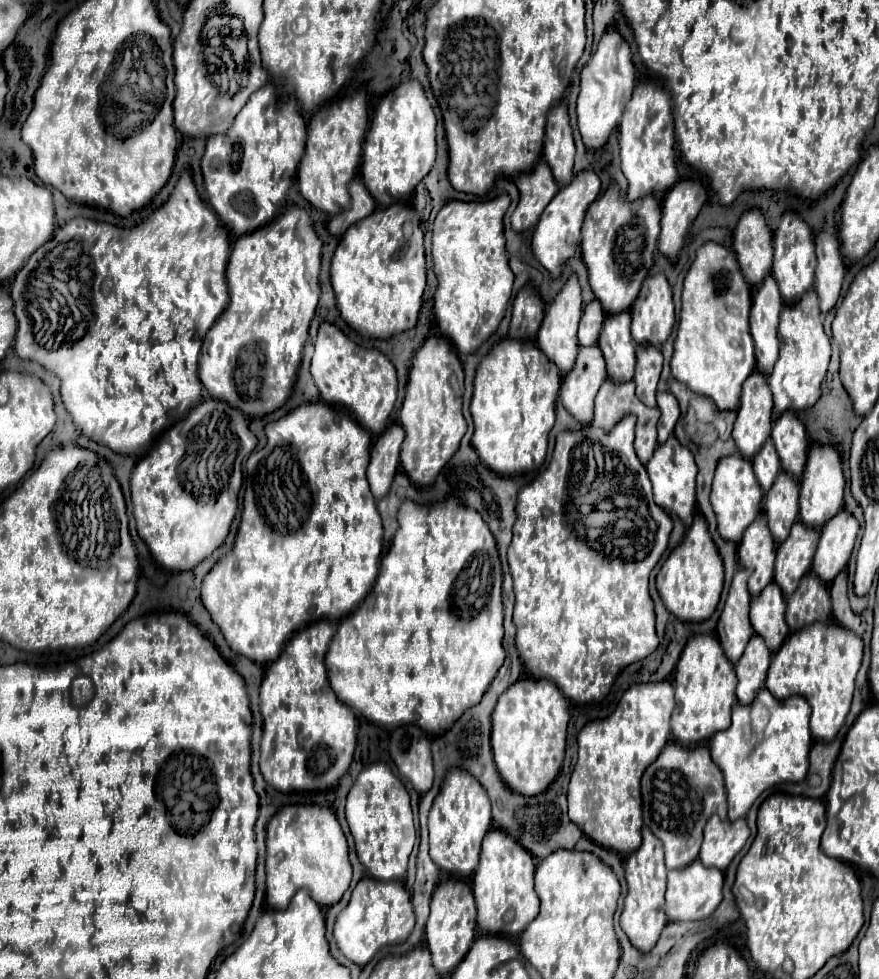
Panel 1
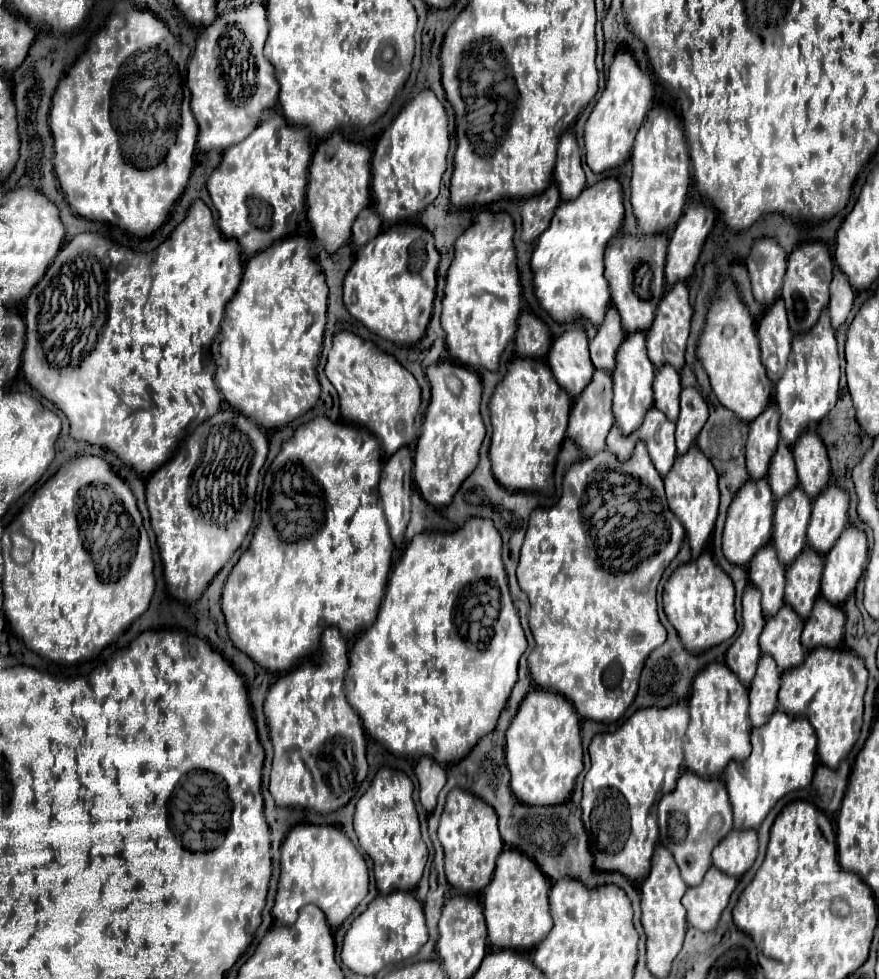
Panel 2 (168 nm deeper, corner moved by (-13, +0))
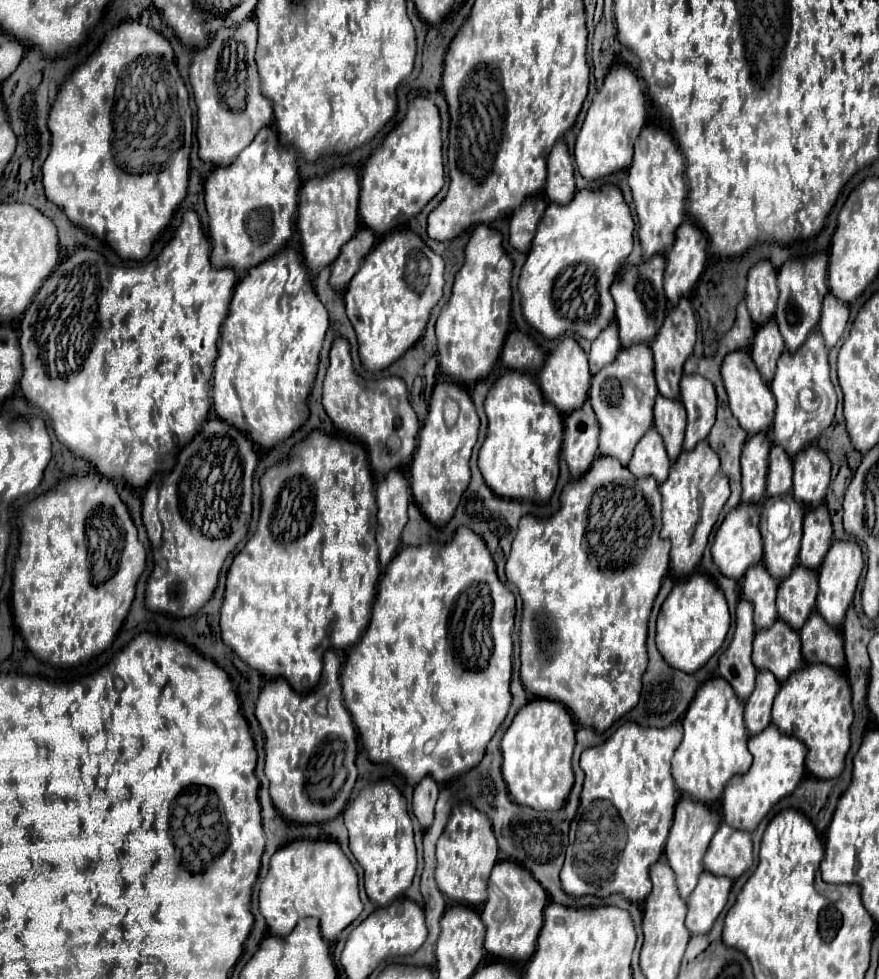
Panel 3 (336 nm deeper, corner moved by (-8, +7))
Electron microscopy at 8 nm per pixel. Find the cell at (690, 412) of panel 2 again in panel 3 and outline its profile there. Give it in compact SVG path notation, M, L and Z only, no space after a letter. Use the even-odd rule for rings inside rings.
M698 373L684 375L680 381L680 401L686 407L686 433L682 447L692 451L698 441L706 439L716 419L716 391L710 381Z

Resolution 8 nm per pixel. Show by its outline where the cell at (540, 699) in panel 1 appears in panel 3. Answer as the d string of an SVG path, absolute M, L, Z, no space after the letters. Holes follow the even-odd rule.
M532 697L522 709L518 709L502 737L502 777L508 785L510 797L518 805L548 811L556 811L564 805L574 783L574 735L574 719L564 705L558 705L558 701Z

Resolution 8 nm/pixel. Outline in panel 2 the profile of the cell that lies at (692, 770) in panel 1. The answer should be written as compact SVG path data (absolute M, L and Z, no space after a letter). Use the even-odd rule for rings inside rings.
M683 772L675 792L663 796L659 804L659 830L661 844L673 854L687 886L699 886L711 866L711 850L733 830L733 812L725 784L721 780L699 780L691 772Z

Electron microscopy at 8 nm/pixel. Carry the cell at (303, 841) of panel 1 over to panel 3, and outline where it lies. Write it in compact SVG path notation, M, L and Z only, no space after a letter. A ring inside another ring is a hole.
M298 839L278 849L270 859L270 871L260 887L260 913L268 923L270 935L286 937L300 919L318 917L322 937L336 941L340 931L362 913L358 891L358 873L338 841Z

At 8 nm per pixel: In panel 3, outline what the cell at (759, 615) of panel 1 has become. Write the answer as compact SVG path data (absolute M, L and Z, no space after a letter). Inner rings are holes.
M782 619L768 629L758 629L752 661L758 669L772 671L778 681L786 681L792 671L804 665L798 633Z

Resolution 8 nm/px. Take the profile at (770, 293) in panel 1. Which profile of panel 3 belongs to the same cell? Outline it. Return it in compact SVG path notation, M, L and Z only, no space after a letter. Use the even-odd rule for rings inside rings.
M774 319L766 321L766 325L760 325L754 333L750 355L766 383L772 381L776 371L776 361L780 359L784 351L782 335L778 333L778 325L774 325Z

